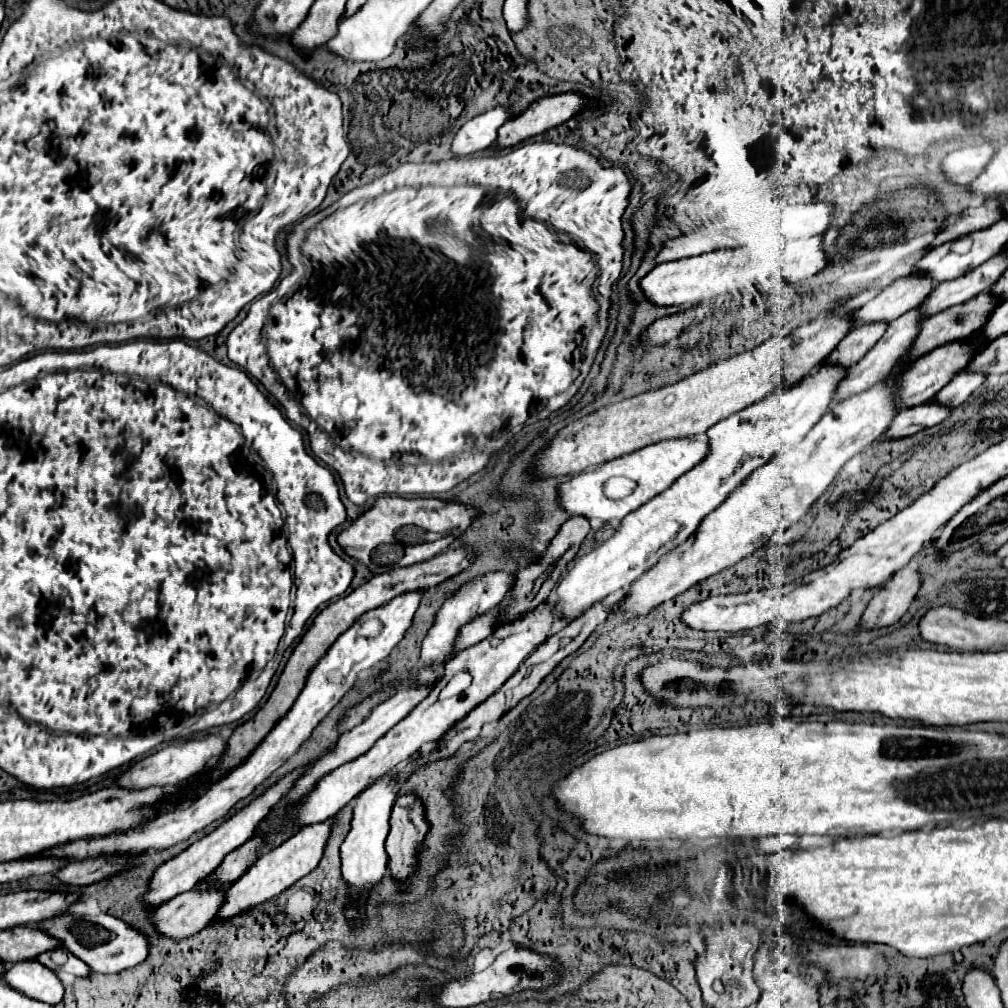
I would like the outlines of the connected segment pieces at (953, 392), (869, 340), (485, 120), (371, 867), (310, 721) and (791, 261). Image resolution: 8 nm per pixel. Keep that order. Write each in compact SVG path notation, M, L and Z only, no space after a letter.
M963 372L961 376L955 376L945 388L943 392L939 392L933 400L941 402L941 404L951 404L951 406L959 406L963 404L971 392L975 388L979 388L985 382L985 374L983 372Z
M863 324L863 328L853 328L831 352L827 360L839 362L841 366L853 366L859 358L867 354L875 346L875 342L883 336L889 324Z
M499 104L493 110L471 118L463 128L459 128L453 140L453 152L467 156L491 146L497 140L497 130L509 120L511 104Z
M397 770L387 772L383 780L375 780L371 788L365 788L351 800L355 816L351 822L351 832L347 834L345 842L341 844L341 876L347 884L347 904L343 906L343 916L347 920L347 926L351 932L359 932L365 926L367 918L367 898L375 892L375 888L381 884L385 870L387 870L387 852L385 852L385 838L389 834L389 814L397 800L397 794L403 784L391 784L391 776L395 776Z
M403 592L403 596L391 600L391 604L383 604L383 608L375 608L371 612L365 612L365 616L359 616L355 624L335 640L335 644L327 650L323 660L311 670L311 676L307 678L307 684L303 692L299 694L299 700L291 706L291 712L275 724L275 728L265 736L263 744L255 748L255 752L243 762L235 772L231 772L227 778L219 780L217 784L211 784L207 792L203 792L193 804L187 804L183 808L177 808L173 812L167 812L165 816L159 816L151 824L143 824L137 830L125 832L125 834L111 834L103 838L91 838L91 840L75 840L71 844L63 844L65 848L51 848L41 852L43 856L61 856L61 858L73 858L73 860L83 860L87 856L99 856L99 854L113 854L113 852L131 852L131 854L147 854L147 852L157 852L163 848L169 848L181 840L187 840L191 834L201 832L207 828L211 822L225 818L229 810L241 802L243 798L251 796L253 790L267 780L279 766L291 758L299 746L311 736L311 732L317 728L317 724L327 716L327 712L339 704L339 700L353 688L353 684L367 674L377 662L385 660L389 652L401 642L405 632L413 624L413 616L419 608L423 592Z
M821 236L789 242L781 258L783 260L781 276L785 282L801 282L821 272L829 264L821 242L823 242Z

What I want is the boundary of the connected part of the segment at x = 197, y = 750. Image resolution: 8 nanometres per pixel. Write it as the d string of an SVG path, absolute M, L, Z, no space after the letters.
M207 734L197 740L185 740L179 744L171 744L167 748L143 758L135 766L131 766L117 780L117 784L123 788L147 788L147 786L177 784L179 780L185 780L185 778L197 774L199 770L203 770L203 764L207 764L207 760L219 760L219 752L223 752L223 744L227 744L227 738L223 738L221 734Z

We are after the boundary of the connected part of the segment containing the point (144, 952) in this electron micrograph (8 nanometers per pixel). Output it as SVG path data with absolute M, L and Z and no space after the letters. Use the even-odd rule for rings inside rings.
M89 904L85 906L75 906L67 914L43 920L35 924L39 930L45 930L47 934L55 936L57 940L63 942L63 948L71 950L77 958L89 964L93 972L103 972L103 974L113 974L113 972L123 972L125 968L133 968L135 964L141 964L147 960L151 944L149 938L133 928L131 924L101 912L97 908L91 908Z

